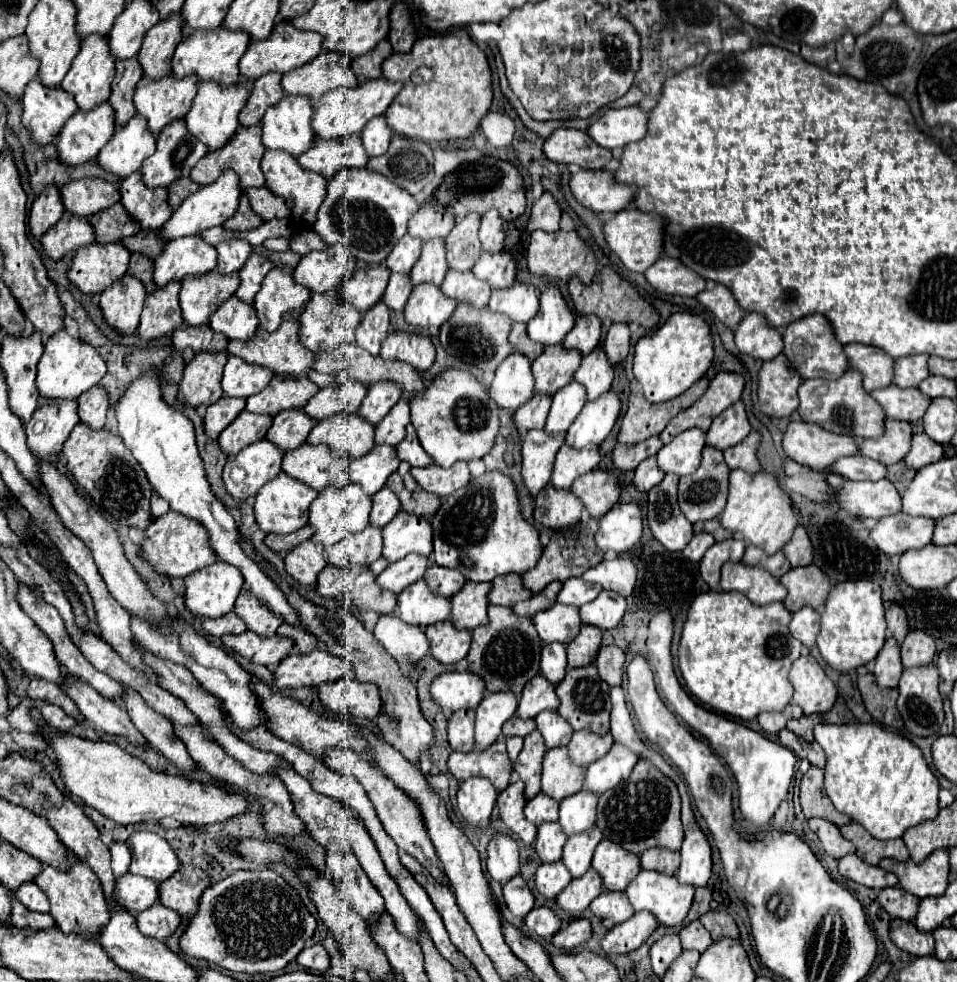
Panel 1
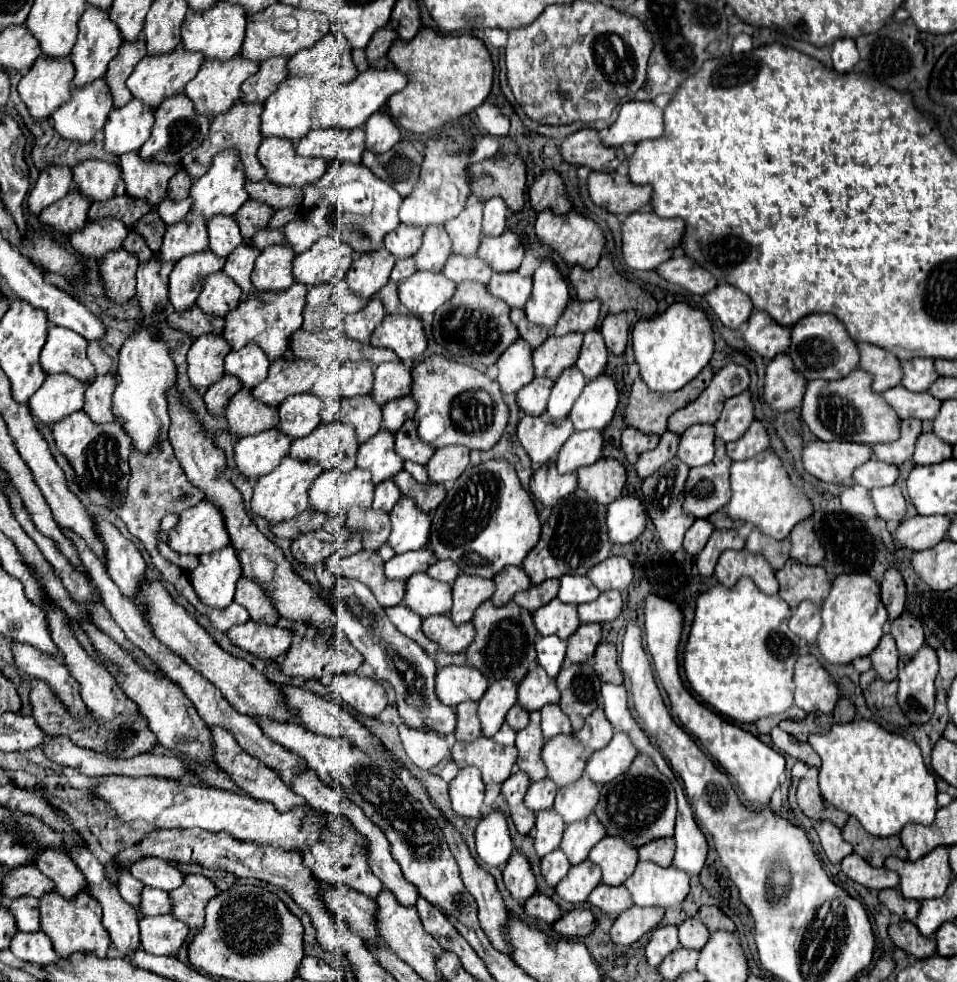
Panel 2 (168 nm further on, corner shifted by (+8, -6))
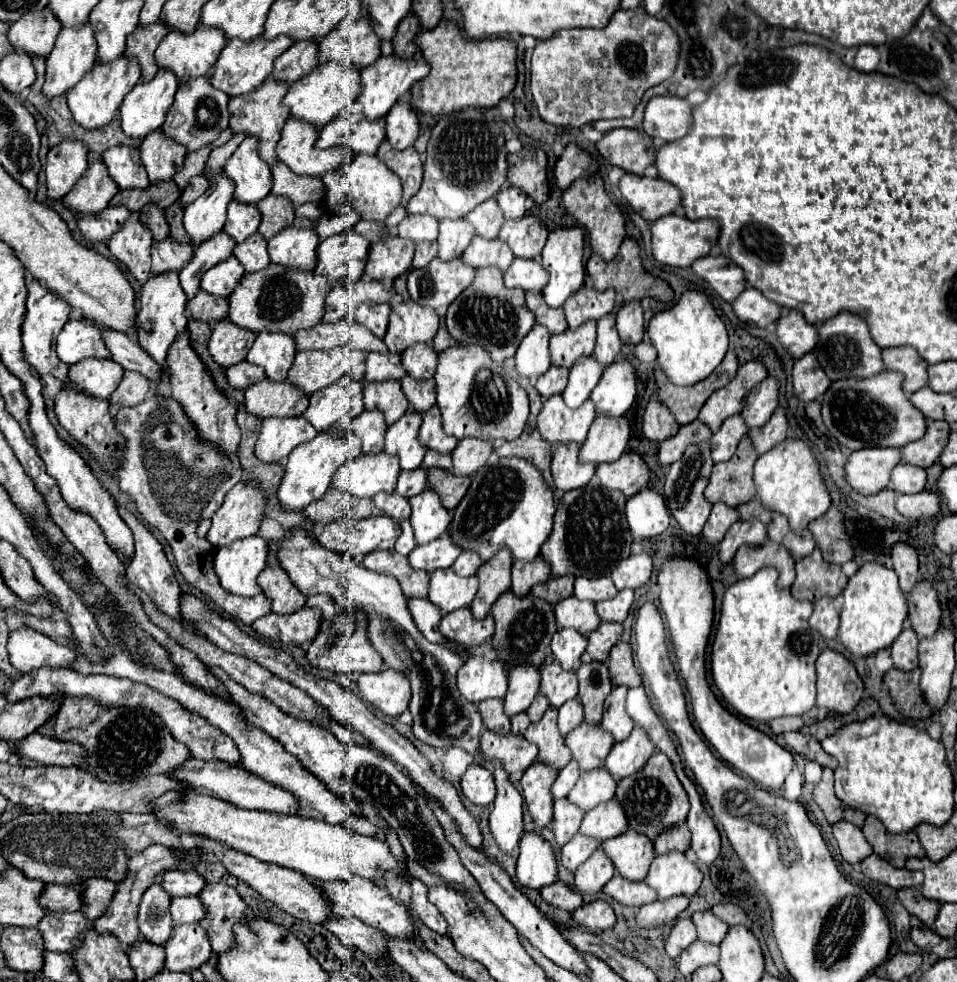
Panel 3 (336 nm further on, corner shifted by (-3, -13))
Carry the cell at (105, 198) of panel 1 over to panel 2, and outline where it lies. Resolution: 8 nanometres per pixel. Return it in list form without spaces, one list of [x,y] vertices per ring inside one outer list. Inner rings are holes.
[[[82,161],[74,167],[74,183],[92,201],[106,201],[108,197],[126,193],[122,169],[108,161]]]

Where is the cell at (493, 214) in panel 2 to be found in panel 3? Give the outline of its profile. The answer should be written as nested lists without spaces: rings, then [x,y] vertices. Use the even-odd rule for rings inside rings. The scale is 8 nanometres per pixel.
[[[509,186],[509,188],[505,188],[503,192],[499,192],[497,202],[499,202],[499,208],[503,210],[505,220],[519,220],[519,218],[525,216],[527,196],[525,196],[521,190]]]

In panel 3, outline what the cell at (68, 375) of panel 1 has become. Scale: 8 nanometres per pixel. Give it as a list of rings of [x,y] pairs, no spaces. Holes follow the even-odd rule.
[[[69,320],[57,338],[57,356],[65,364],[77,364],[85,358],[109,358],[101,334],[93,324],[83,320]]]

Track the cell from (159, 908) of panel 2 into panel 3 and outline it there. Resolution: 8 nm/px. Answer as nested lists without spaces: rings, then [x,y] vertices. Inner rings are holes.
[[[197,896],[193,898],[173,898],[169,906],[173,924],[191,924],[199,922],[205,916],[205,908]]]

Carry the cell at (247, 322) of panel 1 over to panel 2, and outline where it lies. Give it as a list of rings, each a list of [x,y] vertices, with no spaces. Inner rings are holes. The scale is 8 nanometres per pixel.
[[[218,271],[204,279],[196,305],[208,315],[224,317],[230,309],[236,309],[240,297],[242,297],[240,287],[224,271]]]

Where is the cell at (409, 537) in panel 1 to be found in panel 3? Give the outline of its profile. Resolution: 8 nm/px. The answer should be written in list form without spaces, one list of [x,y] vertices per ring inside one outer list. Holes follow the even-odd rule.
[[[423,490],[419,496],[413,496],[409,500],[411,504],[411,526],[415,532],[415,544],[423,546],[431,540],[437,540],[445,534],[451,516],[441,506],[439,496],[433,490]]]

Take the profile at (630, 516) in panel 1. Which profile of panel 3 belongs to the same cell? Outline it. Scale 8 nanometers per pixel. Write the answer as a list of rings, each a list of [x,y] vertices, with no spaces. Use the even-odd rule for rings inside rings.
[[[643,488],[643,492],[637,492],[627,500],[625,516],[633,538],[639,540],[659,536],[671,520],[663,496],[651,488]]]

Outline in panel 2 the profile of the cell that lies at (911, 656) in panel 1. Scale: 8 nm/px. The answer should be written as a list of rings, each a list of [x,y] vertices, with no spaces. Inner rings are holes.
[[[908,611],[890,621],[890,633],[894,635],[898,651],[902,655],[914,655],[924,645],[922,623]]]

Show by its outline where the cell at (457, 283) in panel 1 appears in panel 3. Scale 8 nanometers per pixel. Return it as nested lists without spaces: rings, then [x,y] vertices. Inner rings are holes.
[[[475,236],[467,246],[467,250],[463,252],[461,260],[465,264],[471,264],[471,268],[475,270],[495,266],[501,272],[505,272],[513,260],[513,254],[507,248],[507,244],[503,244],[501,240],[485,240]]]

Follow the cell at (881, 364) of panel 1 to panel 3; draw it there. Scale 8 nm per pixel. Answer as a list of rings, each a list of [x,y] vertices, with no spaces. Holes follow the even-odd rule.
[[[907,346],[883,350],[883,364],[885,364],[885,370],[901,372],[905,376],[903,392],[907,396],[921,390],[927,384],[927,364],[919,360],[917,352]]]

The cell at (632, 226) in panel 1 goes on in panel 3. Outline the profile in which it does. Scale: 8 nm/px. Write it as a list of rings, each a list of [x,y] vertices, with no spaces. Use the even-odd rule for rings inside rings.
[[[669,214],[651,224],[651,252],[659,264],[689,268],[697,258],[703,258],[709,254],[709,250],[717,244],[717,236],[719,236],[719,226],[709,218],[691,222],[685,216]]]

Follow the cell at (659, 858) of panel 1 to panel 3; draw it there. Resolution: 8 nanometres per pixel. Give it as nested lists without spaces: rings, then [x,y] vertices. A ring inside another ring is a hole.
[[[683,822],[675,828],[665,830],[661,836],[657,836],[657,840],[653,844],[655,844],[655,854],[663,856],[667,852],[687,852],[689,842],[691,842],[691,832],[689,832],[687,824]]]

